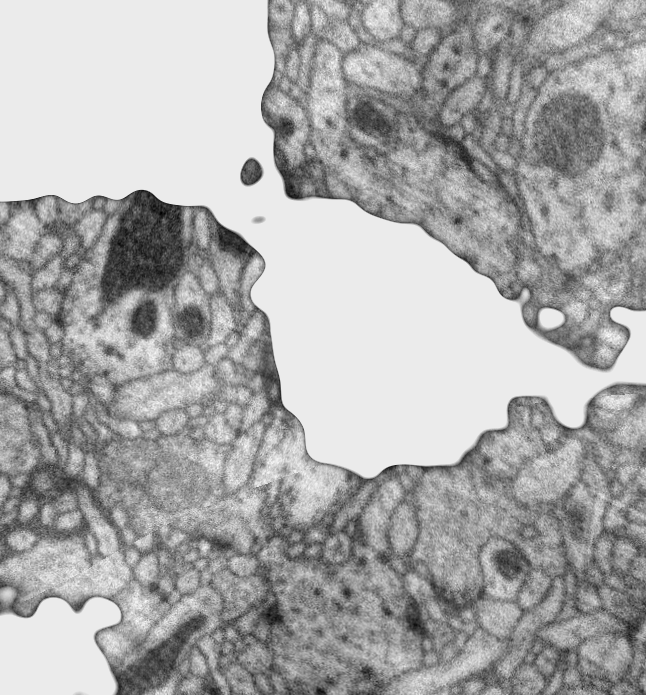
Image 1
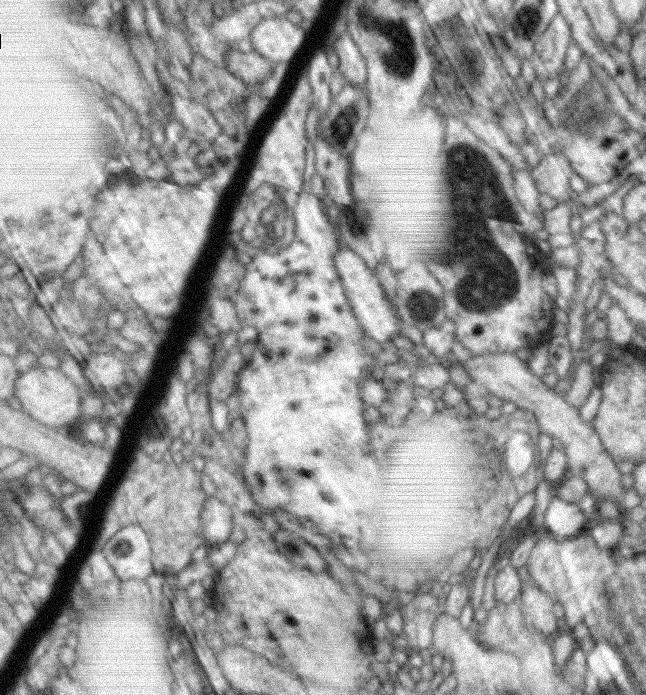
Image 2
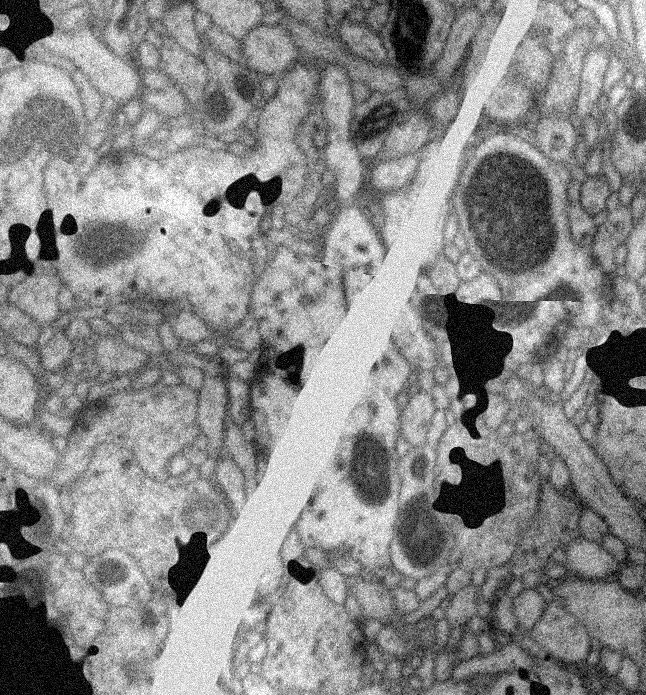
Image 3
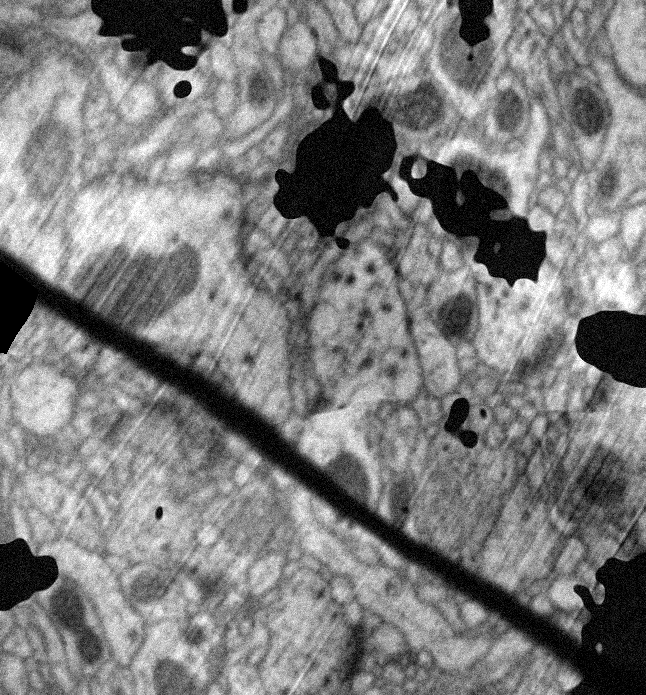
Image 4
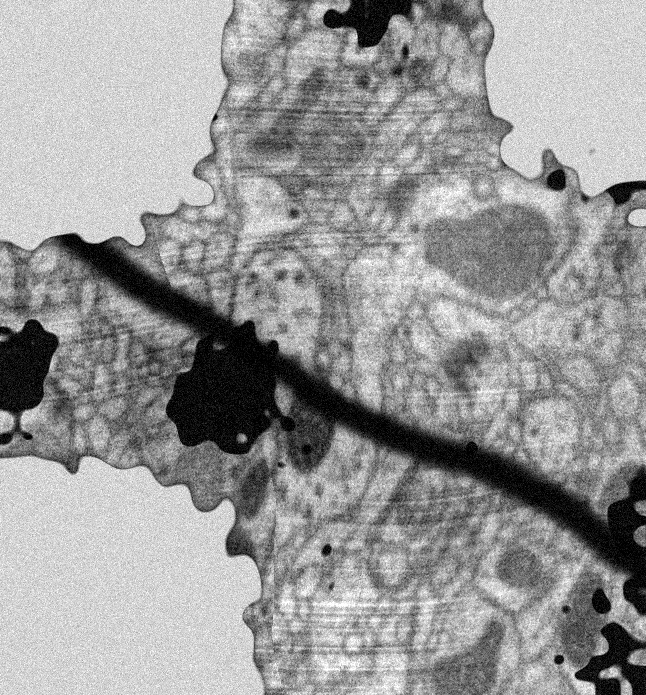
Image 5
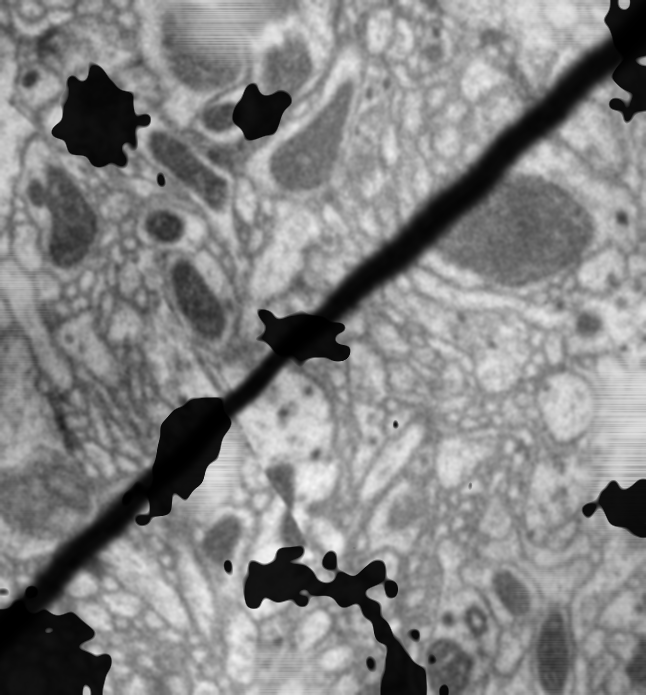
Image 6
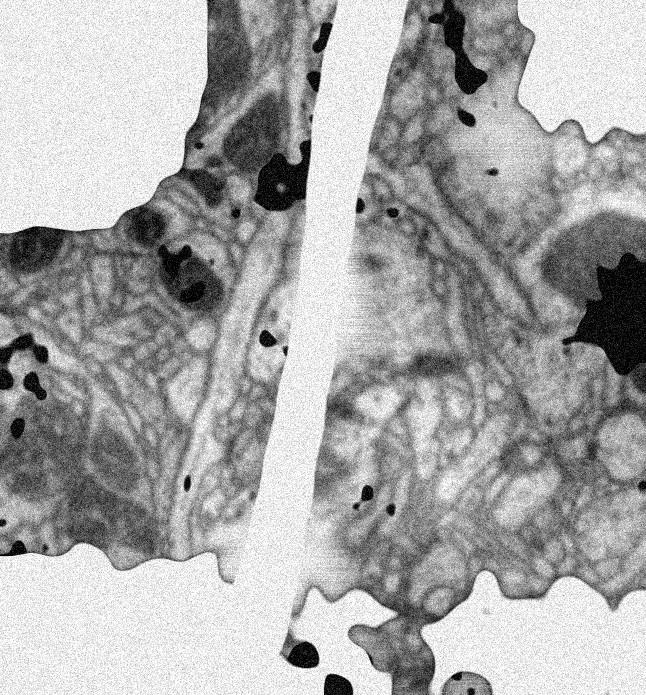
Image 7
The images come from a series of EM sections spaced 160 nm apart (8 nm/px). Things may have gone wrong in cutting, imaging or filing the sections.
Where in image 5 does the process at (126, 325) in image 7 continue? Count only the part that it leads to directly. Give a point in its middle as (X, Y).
(61, 326)

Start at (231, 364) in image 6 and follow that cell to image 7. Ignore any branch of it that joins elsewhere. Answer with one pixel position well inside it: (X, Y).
(181, 396)

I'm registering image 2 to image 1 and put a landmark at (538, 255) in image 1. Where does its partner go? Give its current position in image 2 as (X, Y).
(77, 256)

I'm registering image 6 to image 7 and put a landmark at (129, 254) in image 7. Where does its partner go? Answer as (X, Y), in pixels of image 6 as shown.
(134, 244)

